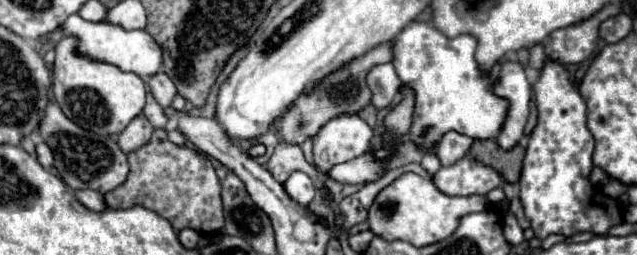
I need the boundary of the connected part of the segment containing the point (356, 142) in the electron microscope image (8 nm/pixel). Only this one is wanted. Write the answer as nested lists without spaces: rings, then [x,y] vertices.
[[[340,115],[328,121],[314,139],[314,161],[320,173],[364,155],[372,147],[374,131],[358,115]]]

